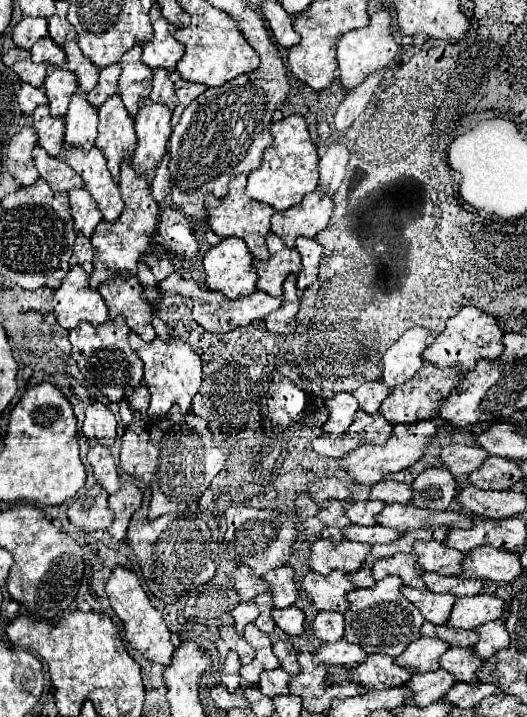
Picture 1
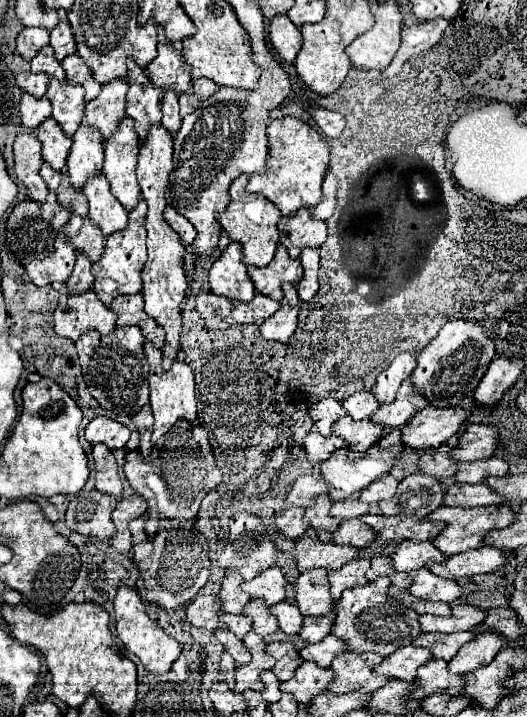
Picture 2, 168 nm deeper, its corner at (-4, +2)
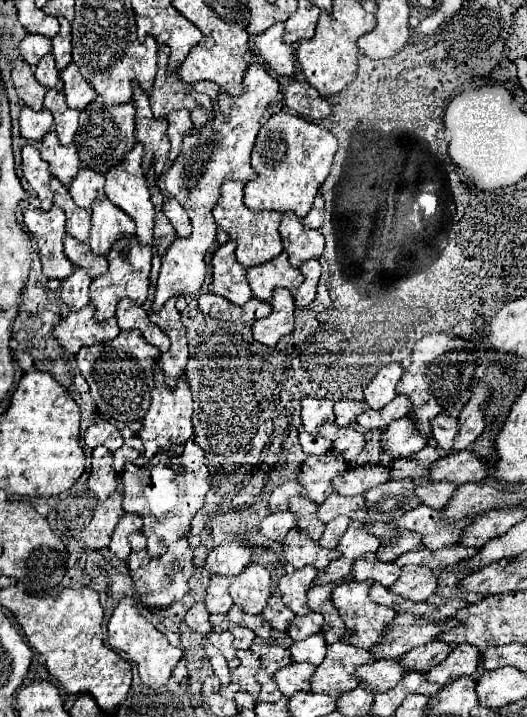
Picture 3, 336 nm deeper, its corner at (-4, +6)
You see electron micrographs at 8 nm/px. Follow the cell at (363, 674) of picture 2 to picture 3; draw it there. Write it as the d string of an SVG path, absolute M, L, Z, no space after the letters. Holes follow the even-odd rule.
M337 642L327 646L325 660L315 668L315 674L311 676L311 692L339 698L343 692L355 690L355 668L371 660L373 656L367 650L355 648L351 644Z

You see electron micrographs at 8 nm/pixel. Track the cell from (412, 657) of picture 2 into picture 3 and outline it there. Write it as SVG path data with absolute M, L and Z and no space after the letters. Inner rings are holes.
M399 658L375 660L355 670L355 678L359 680L359 686L371 692L391 690L391 686L395 686L403 674L405 674L405 668L399 664Z

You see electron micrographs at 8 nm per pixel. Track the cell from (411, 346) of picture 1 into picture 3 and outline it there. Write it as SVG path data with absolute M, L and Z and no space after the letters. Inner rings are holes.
M397 362L385 364L373 376L373 380L363 388L365 404L373 410L381 410L383 406L387 406L395 398L395 386L401 380L401 374L403 374L401 364L397 364Z

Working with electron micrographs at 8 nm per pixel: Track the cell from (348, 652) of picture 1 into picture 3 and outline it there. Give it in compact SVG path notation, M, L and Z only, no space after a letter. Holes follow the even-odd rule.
M315 634L315 636L309 636L307 640L295 642L289 652L291 652L293 662L309 660L311 664L321 664L323 656L325 656L325 650L327 650L327 644L325 644L323 636Z

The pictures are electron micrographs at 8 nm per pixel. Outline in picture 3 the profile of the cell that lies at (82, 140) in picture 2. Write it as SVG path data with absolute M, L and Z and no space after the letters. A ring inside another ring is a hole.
M81 168L79 170L79 176L73 180L69 192L71 192L71 198L75 200L75 204L83 210L91 210L91 206L99 200L105 198L103 194L103 184L105 184L105 178L89 168Z

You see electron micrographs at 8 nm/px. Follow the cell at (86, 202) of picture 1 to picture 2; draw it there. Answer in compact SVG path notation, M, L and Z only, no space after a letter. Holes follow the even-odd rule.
M73 214L67 224L67 236L79 252L87 252L87 256L91 256L91 262L99 260L105 248L105 236L89 216Z

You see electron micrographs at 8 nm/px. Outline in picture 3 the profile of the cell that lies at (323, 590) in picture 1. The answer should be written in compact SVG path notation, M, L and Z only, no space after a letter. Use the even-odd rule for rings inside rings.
M305 566L305 568L299 568L299 570L279 578L277 590L281 592L285 606L291 608L295 614L307 614L309 612L309 608L305 604L305 594L311 588L315 576L317 576L317 570L311 566Z

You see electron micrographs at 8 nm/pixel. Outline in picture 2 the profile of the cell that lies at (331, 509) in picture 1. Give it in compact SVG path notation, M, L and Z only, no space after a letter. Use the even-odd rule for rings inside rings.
M319 496L319 498L315 500L315 504L311 504L311 506L305 510L305 520L309 522L309 526L311 526L313 530L317 530L317 536L319 536L323 542L331 542L331 532L339 526L339 520L329 516L331 504L333 504L333 500L331 500L329 496Z

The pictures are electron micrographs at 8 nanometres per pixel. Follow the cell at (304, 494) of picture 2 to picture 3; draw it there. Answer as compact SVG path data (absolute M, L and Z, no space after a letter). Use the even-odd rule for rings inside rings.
M289 480L289 482L277 486L271 492L271 496L269 496L269 510L277 512L279 508L287 506L287 502L289 502L291 496L299 496L299 484L297 484L297 480Z

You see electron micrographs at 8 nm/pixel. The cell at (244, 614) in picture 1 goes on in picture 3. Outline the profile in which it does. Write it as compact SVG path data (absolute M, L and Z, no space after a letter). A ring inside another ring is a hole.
M225 622L225 628L233 634L233 646L237 650L247 650L255 638L255 634L243 626L237 626L237 624L231 624L231 622Z

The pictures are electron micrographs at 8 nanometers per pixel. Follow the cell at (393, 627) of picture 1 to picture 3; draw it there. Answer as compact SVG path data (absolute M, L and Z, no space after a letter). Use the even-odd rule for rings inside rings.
M345 580L341 584L337 584L331 592L331 600L333 600L333 606L339 610L339 616L341 620L345 622L347 626L347 632L349 632L349 642L357 648L373 648L381 638L383 638L383 632L387 628L387 624L391 624L391 620L395 618L397 612L393 612L391 608L383 608L383 606L377 606L377 604L371 604L371 598L367 596L367 590L371 588L369 582L357 582L357 580Z

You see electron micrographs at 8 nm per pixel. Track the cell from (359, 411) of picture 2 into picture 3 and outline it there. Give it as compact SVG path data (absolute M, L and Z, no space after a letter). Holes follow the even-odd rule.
M339 400L333 404L335 412L335 424L337 426L349 426L361 412L365 404L363 402L353 402L353 400Z

